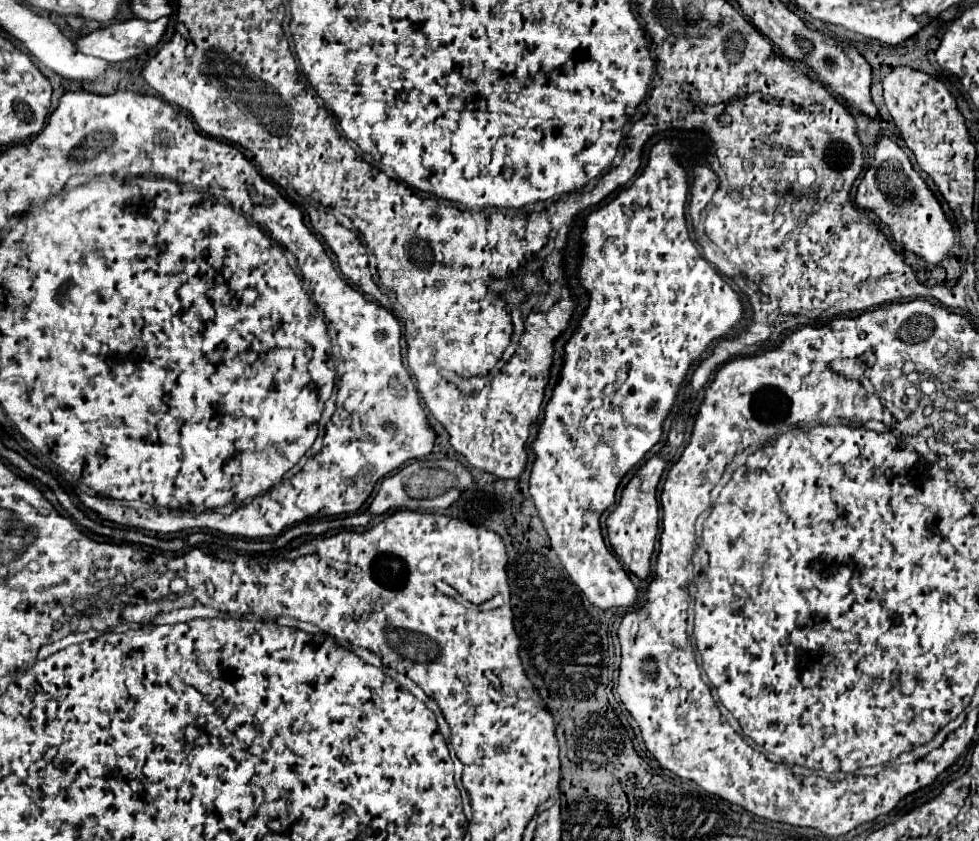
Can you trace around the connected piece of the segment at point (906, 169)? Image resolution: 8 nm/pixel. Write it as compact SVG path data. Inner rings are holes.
M887 134L877 138L875 154L857 188L855 202L859 208L873 212L903 250L913 252L927 264L941 264L941 260L951 256L955 244L951 220L945 216L939 200L929 190L925 180L911 166L909 156Z

